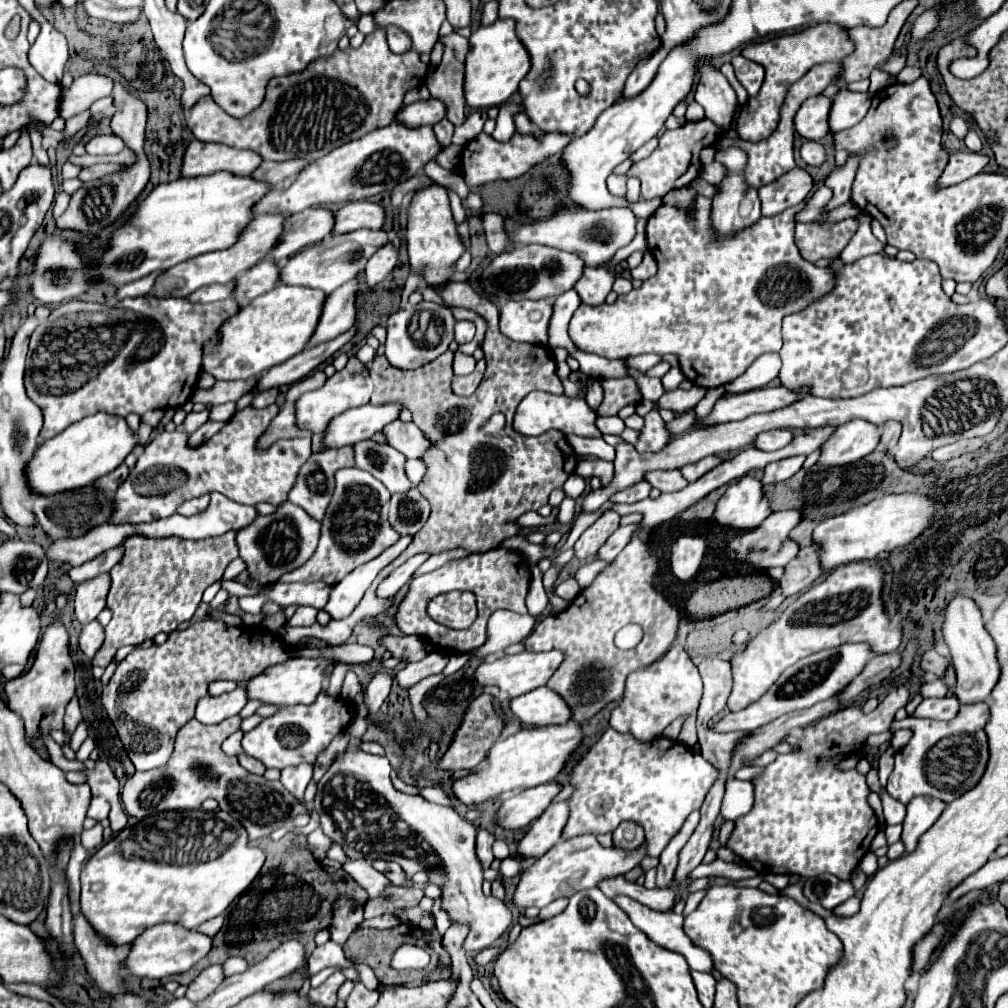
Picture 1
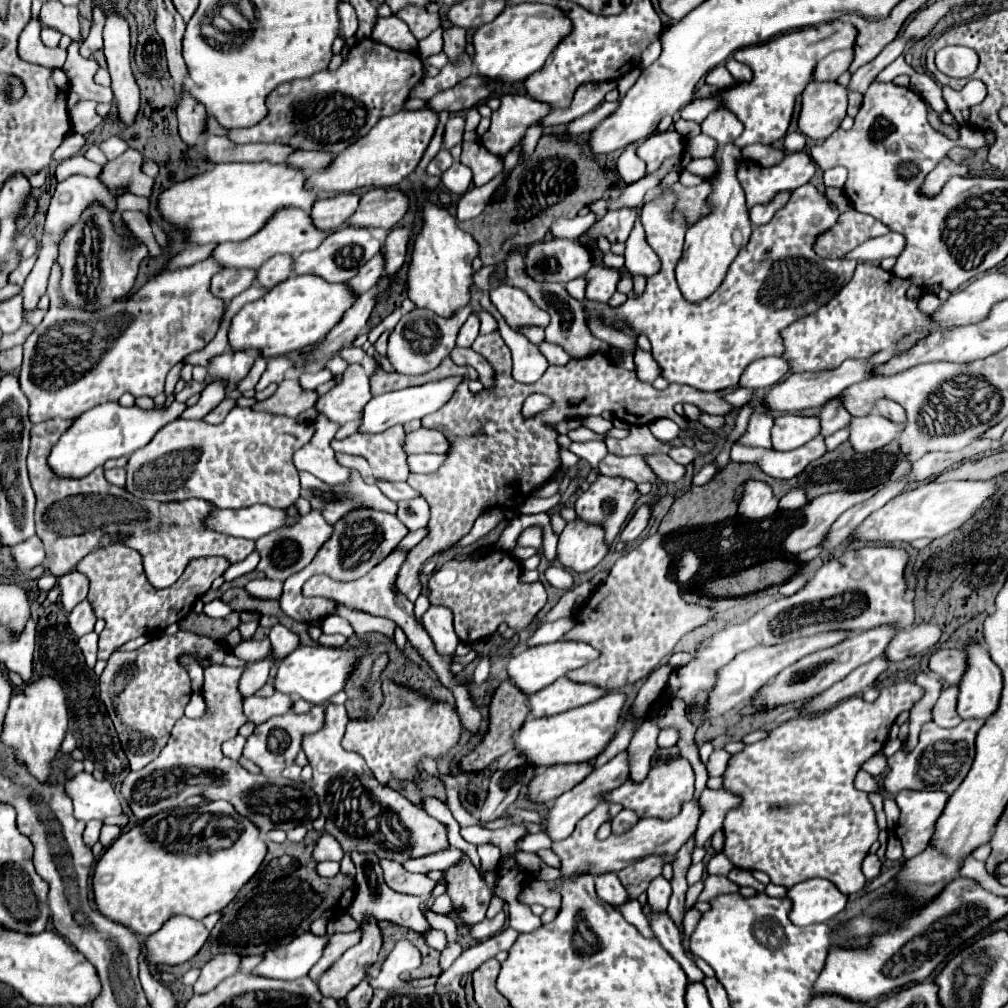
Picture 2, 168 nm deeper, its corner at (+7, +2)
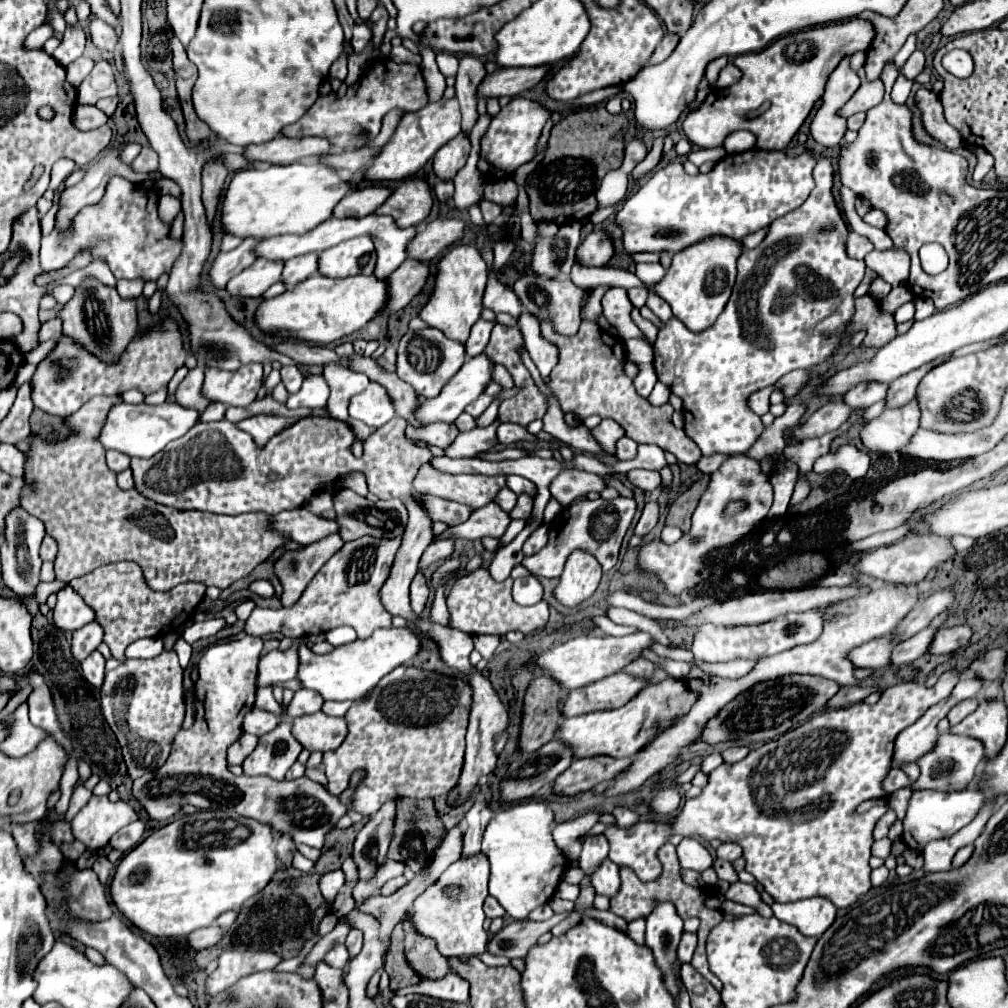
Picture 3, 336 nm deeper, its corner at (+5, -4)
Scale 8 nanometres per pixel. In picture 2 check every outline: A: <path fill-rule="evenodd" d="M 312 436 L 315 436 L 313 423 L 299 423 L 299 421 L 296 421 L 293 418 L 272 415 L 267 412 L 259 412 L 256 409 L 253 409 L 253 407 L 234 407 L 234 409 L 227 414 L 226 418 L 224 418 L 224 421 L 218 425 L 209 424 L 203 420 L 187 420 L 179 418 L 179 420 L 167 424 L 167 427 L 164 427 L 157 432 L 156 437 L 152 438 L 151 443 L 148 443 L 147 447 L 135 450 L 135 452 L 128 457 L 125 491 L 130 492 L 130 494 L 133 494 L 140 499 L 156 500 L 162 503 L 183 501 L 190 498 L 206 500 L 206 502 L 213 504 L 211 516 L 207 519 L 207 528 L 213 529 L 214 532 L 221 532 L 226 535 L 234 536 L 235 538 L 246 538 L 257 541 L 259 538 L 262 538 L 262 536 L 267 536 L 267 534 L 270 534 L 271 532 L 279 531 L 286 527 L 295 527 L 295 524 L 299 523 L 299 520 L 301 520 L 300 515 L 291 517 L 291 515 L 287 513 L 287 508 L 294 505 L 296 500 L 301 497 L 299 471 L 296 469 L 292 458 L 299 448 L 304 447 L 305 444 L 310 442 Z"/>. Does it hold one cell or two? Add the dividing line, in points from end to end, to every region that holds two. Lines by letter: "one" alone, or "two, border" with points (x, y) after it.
A: two, border (213, 507), (238, 510), (248, 507), (253, 503), (265, 503), (269, 506), (286, 510)

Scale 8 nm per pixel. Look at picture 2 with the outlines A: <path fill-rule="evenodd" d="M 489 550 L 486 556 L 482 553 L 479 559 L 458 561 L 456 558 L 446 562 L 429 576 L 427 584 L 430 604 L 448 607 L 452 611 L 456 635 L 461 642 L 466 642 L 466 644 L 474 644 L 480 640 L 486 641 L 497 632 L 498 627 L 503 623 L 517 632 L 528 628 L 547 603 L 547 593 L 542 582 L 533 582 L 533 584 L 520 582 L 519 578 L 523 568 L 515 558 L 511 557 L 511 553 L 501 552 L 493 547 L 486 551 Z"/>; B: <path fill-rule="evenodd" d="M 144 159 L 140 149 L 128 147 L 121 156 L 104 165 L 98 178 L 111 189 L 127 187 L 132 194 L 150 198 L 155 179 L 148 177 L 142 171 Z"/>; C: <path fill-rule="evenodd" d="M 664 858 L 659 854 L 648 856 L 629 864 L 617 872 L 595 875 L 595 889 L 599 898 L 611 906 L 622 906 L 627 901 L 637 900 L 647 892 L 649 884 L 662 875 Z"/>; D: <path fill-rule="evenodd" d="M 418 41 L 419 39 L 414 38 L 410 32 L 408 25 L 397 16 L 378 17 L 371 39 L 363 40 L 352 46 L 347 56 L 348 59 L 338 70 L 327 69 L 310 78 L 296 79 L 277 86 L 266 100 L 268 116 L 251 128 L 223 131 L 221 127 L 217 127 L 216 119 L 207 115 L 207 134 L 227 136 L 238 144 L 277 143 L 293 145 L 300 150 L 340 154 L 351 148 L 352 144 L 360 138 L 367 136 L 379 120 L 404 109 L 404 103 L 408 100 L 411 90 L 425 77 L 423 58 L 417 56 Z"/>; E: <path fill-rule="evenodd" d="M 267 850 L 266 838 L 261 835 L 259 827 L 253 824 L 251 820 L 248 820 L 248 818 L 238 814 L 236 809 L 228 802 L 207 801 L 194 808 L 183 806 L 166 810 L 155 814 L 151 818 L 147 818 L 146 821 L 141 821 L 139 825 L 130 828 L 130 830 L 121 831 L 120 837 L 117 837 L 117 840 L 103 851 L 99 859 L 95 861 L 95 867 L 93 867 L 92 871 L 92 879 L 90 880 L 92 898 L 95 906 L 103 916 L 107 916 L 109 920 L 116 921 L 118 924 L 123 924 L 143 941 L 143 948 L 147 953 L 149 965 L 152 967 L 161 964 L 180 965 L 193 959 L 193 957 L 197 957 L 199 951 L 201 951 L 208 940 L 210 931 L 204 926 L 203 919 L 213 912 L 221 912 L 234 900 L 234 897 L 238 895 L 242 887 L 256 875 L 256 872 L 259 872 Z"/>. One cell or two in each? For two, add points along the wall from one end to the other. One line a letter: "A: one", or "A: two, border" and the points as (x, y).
A: one
B: one
C: two, border (617, 873), (617, 877), (625, 889), (628, 900)
D: two, border (371, 39), (373, 38), (378, 42), (389, 45), (393, 49), (416, 53)
E: two, border (202, 921), (188, 915), (173, 915), (159, 930), (149, 935), (143, 941)

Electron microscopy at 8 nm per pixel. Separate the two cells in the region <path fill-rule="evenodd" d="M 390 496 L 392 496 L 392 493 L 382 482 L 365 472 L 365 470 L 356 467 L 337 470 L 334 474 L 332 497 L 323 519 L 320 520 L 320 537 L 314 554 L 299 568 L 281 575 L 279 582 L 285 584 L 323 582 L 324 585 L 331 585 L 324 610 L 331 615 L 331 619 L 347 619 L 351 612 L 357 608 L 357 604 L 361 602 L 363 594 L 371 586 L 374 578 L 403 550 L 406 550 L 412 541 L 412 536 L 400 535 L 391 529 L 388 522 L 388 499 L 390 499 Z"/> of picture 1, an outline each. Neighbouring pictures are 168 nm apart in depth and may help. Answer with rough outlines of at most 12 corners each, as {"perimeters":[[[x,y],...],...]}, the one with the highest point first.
{"perimeters":[[[337,470],[314,554],[285,584],[335,585],[398,541],[392,493]],[[400,535],[379,556],[331,585],[324,610],[347,619],[374,578],[412,536]]]}

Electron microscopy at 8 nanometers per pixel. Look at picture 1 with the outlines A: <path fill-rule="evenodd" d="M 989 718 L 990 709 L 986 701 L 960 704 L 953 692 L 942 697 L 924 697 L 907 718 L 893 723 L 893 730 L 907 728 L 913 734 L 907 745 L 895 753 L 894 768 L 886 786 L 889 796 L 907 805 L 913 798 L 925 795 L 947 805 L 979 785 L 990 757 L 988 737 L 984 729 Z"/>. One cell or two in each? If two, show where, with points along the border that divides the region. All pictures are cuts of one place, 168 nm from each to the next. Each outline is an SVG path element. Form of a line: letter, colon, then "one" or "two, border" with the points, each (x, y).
A: two, border (960, 704), (953, 717), (945, 720), (909, 715)

